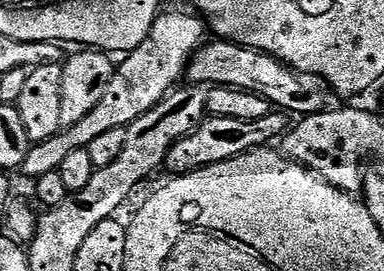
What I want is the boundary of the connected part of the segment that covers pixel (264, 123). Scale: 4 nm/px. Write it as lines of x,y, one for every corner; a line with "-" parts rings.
270,111
269,115
258,120
239,120
209,116
201,121
200,128
187,134
167,154
163,168
173,176
185,176
207,166
215,166
219,162
227,162
236,156
247,154
256,148
263,148
274,143
273,139
284,137
287,132
286,117
280,111

